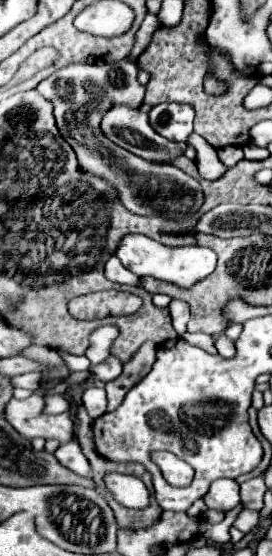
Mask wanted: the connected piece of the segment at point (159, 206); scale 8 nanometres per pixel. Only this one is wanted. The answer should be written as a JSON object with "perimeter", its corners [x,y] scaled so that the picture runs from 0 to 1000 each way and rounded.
{"perimeter":[[[478,103],[441,106],[426,117],[257,113],[154,146],[132,164],[199,189],[199,210],[221,243],[235,243],[235,250],[250,250],[250,257],[279,268],[301,304],[419,329],[419,336],[441,344],[441,362],[456,372],[507,387],[588,387],[647,397],[691,394],[728,383],[743,369],[743,344],[721,322],[632,297],[529,290],[478,272],[426,264],[368,239],[368,207],[397,200],[397,192],[426,185],[515,192],[529,156],[507,149],[500,135],[507,124]]]}

